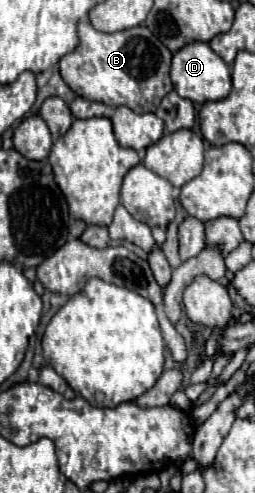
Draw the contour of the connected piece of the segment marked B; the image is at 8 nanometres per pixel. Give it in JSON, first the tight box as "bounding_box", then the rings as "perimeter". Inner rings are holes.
{"bounding_box":[59,18,173,114],"perimeter":[[[83,18],[77,34],[79,46],[59,60],[61,76],[75,94],[109,106],[129,106],[133,112],[143,114],[155,112],[161,98],[173,90],[169,78],[173,54],[149,28],[135,26],[107,34],[95,30],[89,18]]]}

